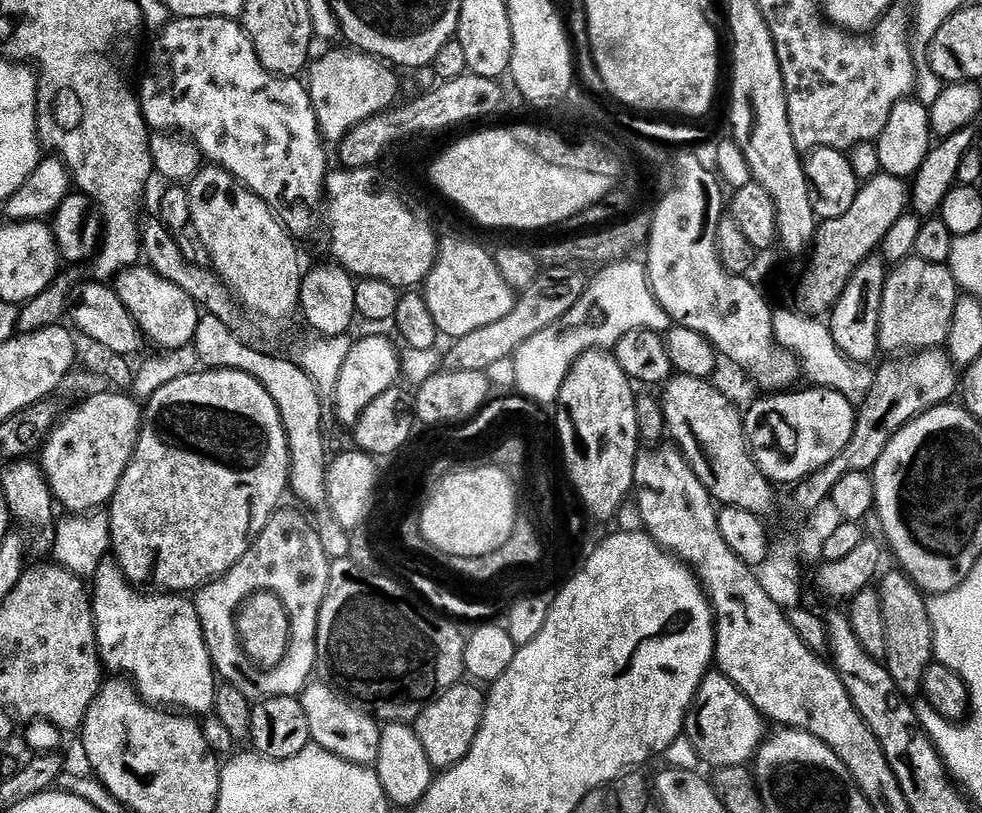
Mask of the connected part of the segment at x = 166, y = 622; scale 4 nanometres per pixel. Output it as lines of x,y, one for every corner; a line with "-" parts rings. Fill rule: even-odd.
106,558
100,563
94,583
90,588
90,595
103,667
107,671
109,668
112,674
127,674
131,677
144,699
153,706
179,710
181,713
191,714
196,718
201,718
200,716
206,715
207,712
211,713
216,707
218,677
212,666
212,655
209,654
204,641
195,603
180,594
143,596
140,593
143,591
137,590
124,577
123,570
112,558

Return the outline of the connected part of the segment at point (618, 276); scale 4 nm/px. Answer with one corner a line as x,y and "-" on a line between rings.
627,258
622,261
609,263
595,279
592,278
586,285
583,299
594,300
596,310
592,318
592,330
587,343
602,350
615,347
623,334
632,330
650,329
661,334
671,329
672,323
657,299
654,298
652,288
649,286
648,274
645,265

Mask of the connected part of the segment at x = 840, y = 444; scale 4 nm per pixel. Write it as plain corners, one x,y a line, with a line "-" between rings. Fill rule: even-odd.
812,386
808,389
810,390
758,398
745,411
745,440
749,444
755,463
760,460
758,452
774,452
780,456
780,464
808,464
806,454
810,452
810,456
816,456
820,460
820,467
824,468
840,456
842,450
851,442
857,417
855,405
833,388
-
764,417
767,418
766,422
-
792,456
804,460
794,460
-
786,458
792,462
788,462

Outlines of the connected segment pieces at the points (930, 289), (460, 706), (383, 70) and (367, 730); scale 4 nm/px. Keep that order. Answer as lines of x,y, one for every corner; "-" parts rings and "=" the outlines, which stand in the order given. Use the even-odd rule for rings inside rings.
920,254
901,260
889,271
884,282
880,307
880,347
886,353
921,353
928,349
943,349
954,322
956,304
962,292
947,263
935,264
923,260
=
461,682
453,687
445,688
424,708
415,720
416,737
426,750
426,758
430,758
433,769
447,770
468,756
470,746
484,721
485,693
479,692
472,682
=
336,50
324,55
317,63
311,65
308,75
308,89
312,98
315,114
317,116
320,132
325,141
332,141
332,144
338,144
343,137
357,125
378,115
395,105
395,98
398,94
398,80
390,72
389,67
382,65
375,57
370,57
360,52
344,52
=
327,682
309,683
299,697
300,705
306,710
306,732
313,736
315,747
324,748
338,758
351,764
375,765
380,749
381,725
371,715
359,712
351,699
345,698

